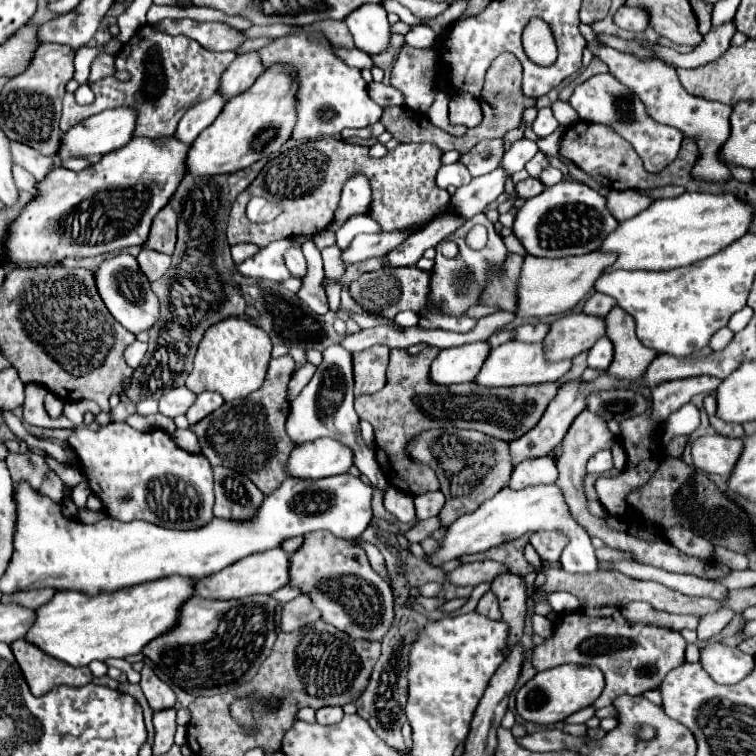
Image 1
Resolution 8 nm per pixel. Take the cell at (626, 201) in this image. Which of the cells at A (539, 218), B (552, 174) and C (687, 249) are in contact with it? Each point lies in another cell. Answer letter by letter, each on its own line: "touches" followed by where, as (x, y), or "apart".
A: touches (610, 211)
B: apart
C: touches (638, 213)

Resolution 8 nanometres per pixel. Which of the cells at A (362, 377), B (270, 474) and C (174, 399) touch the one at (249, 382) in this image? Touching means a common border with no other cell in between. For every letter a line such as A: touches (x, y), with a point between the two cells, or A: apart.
A: apart
B: touches (255, 389)
C: touches (189, 390)

